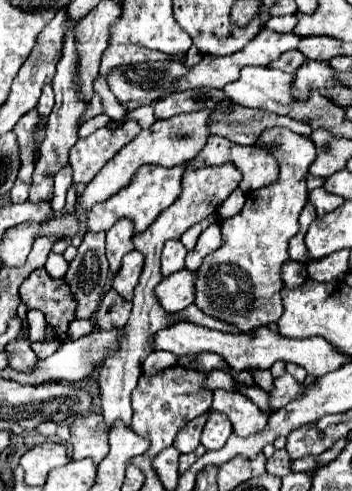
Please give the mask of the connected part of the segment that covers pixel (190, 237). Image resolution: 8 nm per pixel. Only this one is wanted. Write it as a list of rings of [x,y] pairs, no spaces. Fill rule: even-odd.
[[[211,215],[207,219],[195,224],[189,228],[182,236],[181,242],[185,245],[188,251],[192,251],[196,245],[197,239],[201,232],[205,230],[210,224],[218,221],[216,215]],[[216,218],[216,219],[215,219]]]

